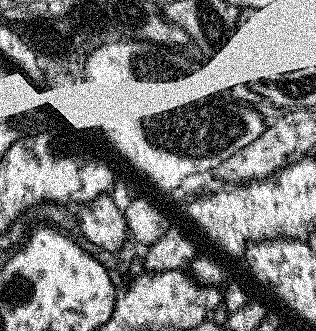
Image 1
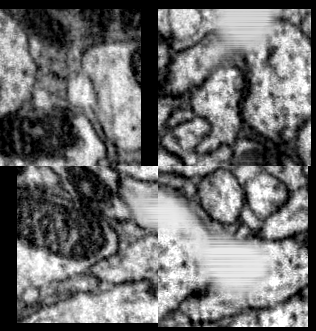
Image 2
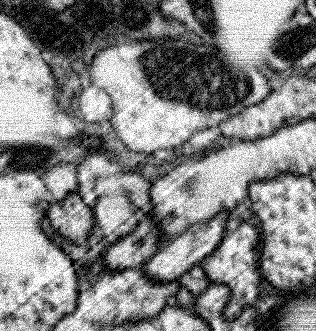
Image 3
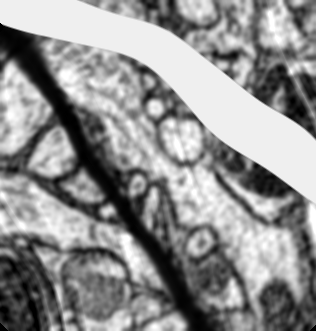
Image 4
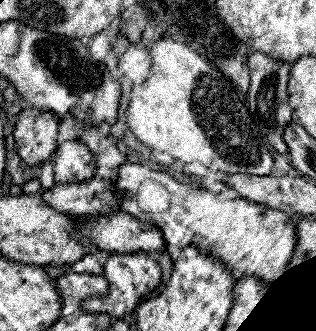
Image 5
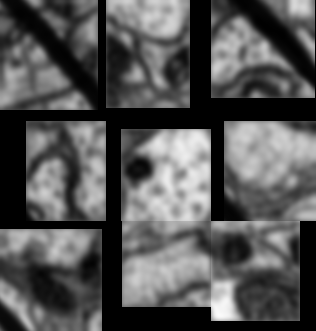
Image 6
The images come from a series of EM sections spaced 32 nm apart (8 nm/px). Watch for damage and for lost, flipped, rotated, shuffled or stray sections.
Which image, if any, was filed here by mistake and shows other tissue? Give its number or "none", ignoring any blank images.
4

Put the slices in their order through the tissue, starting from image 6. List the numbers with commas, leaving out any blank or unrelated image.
6, 2, 5, 1, 3

